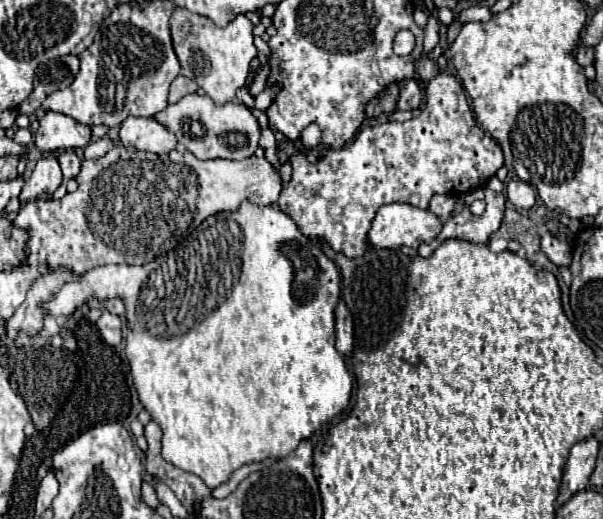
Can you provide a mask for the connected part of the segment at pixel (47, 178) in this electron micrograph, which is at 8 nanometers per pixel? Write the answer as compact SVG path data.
M53 155L43 157L37 161L33 173L29 179L25 179L25 185L21 189L21 203L27 203L29 199L35 199L43 193L53 193L61 185L61 169L57 165L57 159Z

